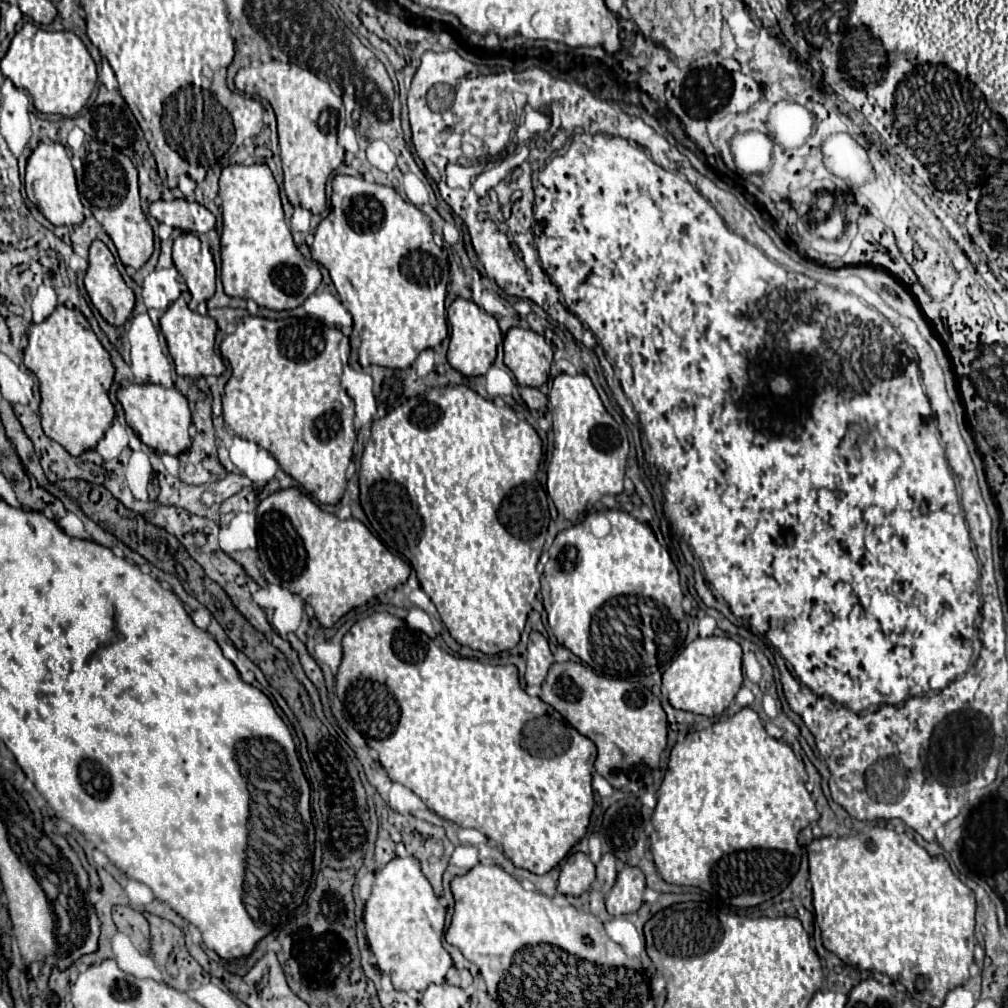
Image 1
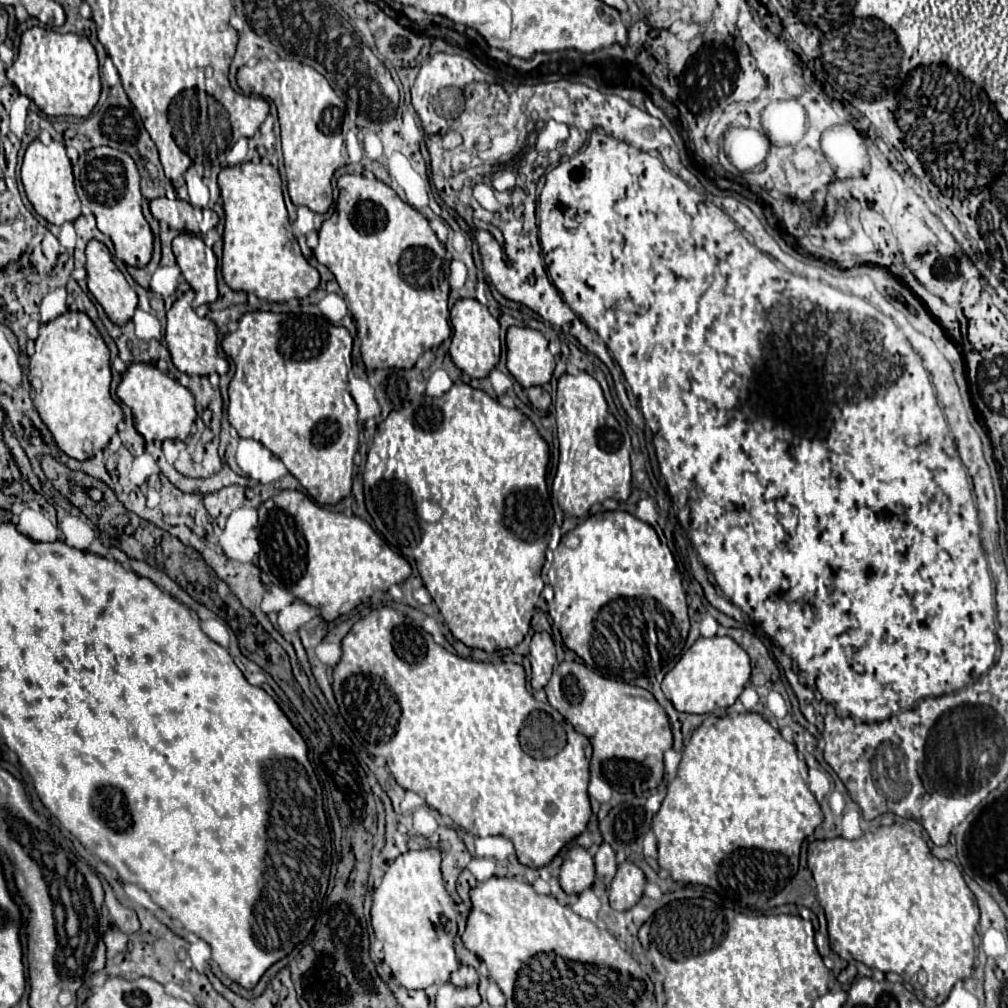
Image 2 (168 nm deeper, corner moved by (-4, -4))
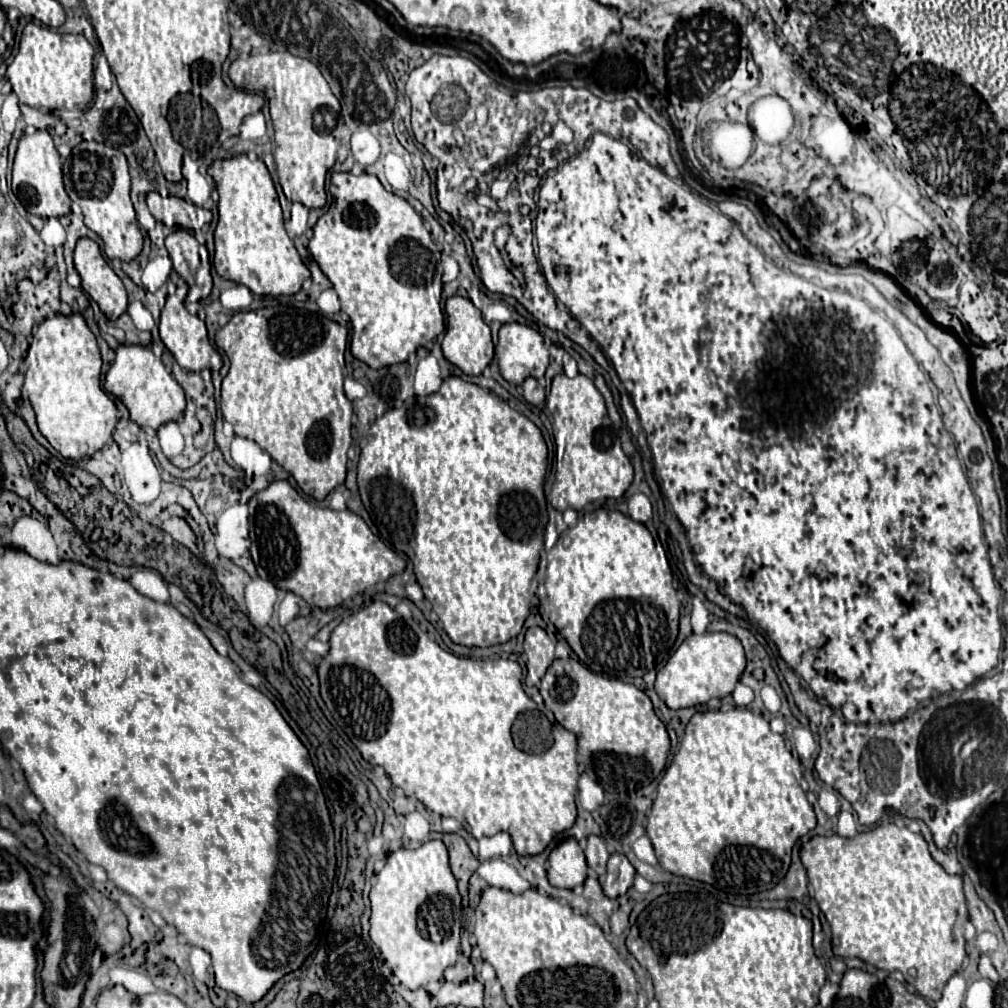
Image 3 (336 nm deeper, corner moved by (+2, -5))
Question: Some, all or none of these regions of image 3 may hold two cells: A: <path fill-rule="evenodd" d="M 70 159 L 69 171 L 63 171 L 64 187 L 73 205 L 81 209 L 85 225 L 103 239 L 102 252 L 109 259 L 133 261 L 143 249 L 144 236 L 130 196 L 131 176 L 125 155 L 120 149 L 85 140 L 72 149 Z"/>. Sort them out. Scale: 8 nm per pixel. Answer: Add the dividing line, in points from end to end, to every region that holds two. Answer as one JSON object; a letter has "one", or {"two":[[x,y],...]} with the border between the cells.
{"A":"one"}

